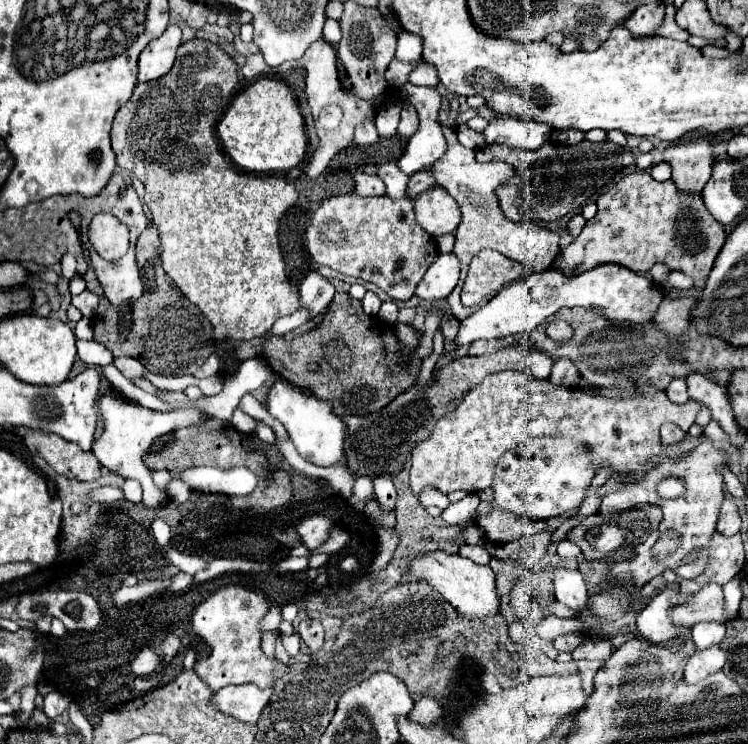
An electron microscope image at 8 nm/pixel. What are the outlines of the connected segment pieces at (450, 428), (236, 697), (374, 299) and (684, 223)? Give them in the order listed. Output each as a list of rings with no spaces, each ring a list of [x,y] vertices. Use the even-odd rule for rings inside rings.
[[[498,371],[494,375],[488,375],[478,387],[474,387],[452,413],[438,419],[434,431],[422,443],[414,445],[410,487],[414,495],[418,495],[426,485],[434,485],[442,493],[450,493],[456,489],[476,493],[480,489],[488,489],[492,485],[494,465],[504,451],[514,449],[528,439],[544,435],[562,435],[578,443],[586,443],[594,451],[594,465],[598,467],[598,471],[604,463],[610,463],[612,475],[618,471],[640,471],[642,463],[648,457],[656,457],[660,453],[660,425],[664,421],[672,421],[688,431],[696,419],[698,409],[700,405],[694,401],[686,401],[686,405],[672,403],[668,395],[652,383],[644,383],[640,395],[610,399],[606,395],[596,395],[592,389],[584,387],[554,387],[548,379],[528,379],[522,371]]]
[[[232,685],[216,691],[212,695],[212,703],[224,715],[234,715],[246,723],[256,723],[270,695],[272,689],[258,689],[256,685]]]
[[[366,291],[364,299],[362,299],[362,307],[364,307],[366,315],[368,315],[368,317],[376,317],[378,311],[380,311],[380,305],[382,305],[380,297],[378,297],[376,293],[372,293],[372,291]]]
[[[646,171],[632,173],[622,181],[618,181],[618,185],[614,185],[610,191],[598,197],[596,205],[598,205],[598,213],[590,221],[586,221],[586,227],[574,239],[574,243],[562,249],[554,259],[556,269],[564,273],[578,273],[578,271],[594,269],[602,263],[618,263],[622,267],[628,267],[634,273],[646,273],[652,265],[662,263],[670,271],[682,271],[684,275],[700,283],[708,279],[714,267],[714,261],[726,241],[724,227],[710,215],[710,211],[706,211],[702,195],[690,195],[690,193],[678,191],[672,181],[658,183]]]

